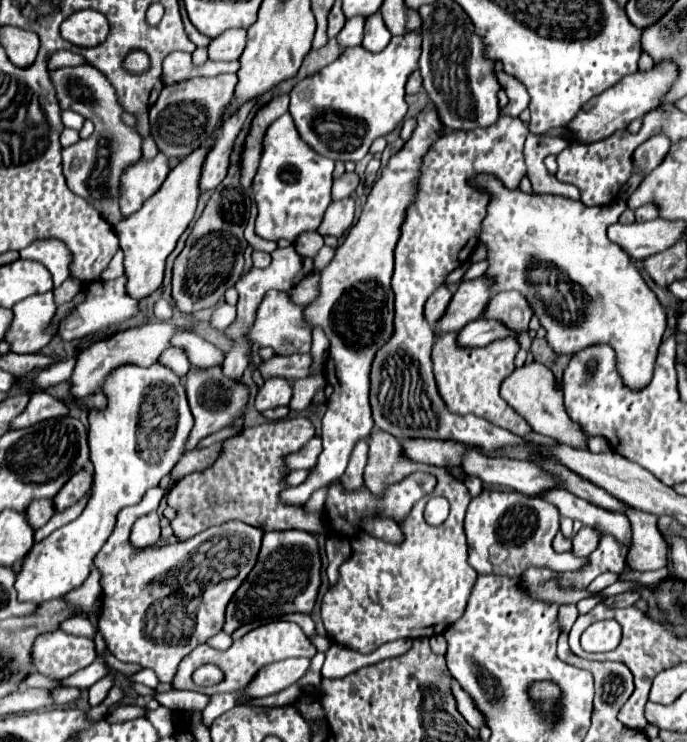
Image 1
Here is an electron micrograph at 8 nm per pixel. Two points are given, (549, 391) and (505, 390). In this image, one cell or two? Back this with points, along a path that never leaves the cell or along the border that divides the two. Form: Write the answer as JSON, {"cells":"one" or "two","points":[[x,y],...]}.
{"cells":"one","points":[[543,386]]}

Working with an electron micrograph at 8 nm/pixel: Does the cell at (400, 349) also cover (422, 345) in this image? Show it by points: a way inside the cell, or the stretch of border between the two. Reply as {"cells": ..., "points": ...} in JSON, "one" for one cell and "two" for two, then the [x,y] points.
{"cells":"one","points":[[423,341]]}

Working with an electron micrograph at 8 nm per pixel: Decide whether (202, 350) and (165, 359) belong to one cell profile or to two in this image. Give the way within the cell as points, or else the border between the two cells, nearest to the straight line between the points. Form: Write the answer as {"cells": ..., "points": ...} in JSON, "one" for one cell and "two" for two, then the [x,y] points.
{"cells":"two","points":[[172,347],[183,349],[187,353],[189,362],[191,362],[191,366]]}

